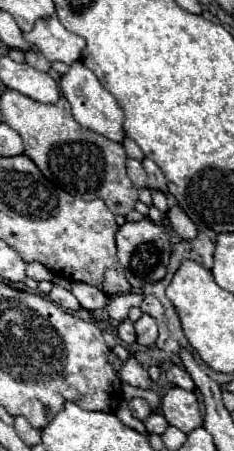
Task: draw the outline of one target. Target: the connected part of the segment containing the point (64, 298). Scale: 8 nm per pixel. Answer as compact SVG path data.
M54 284L54 288L50 290L48 296L50 296L56 304L60 304L62 308L66 308L66 310L72 310L72 312L80 310L80 304L78 304L78 300L74 298L74 294L72 294L70 290L58 286L58 284Z

